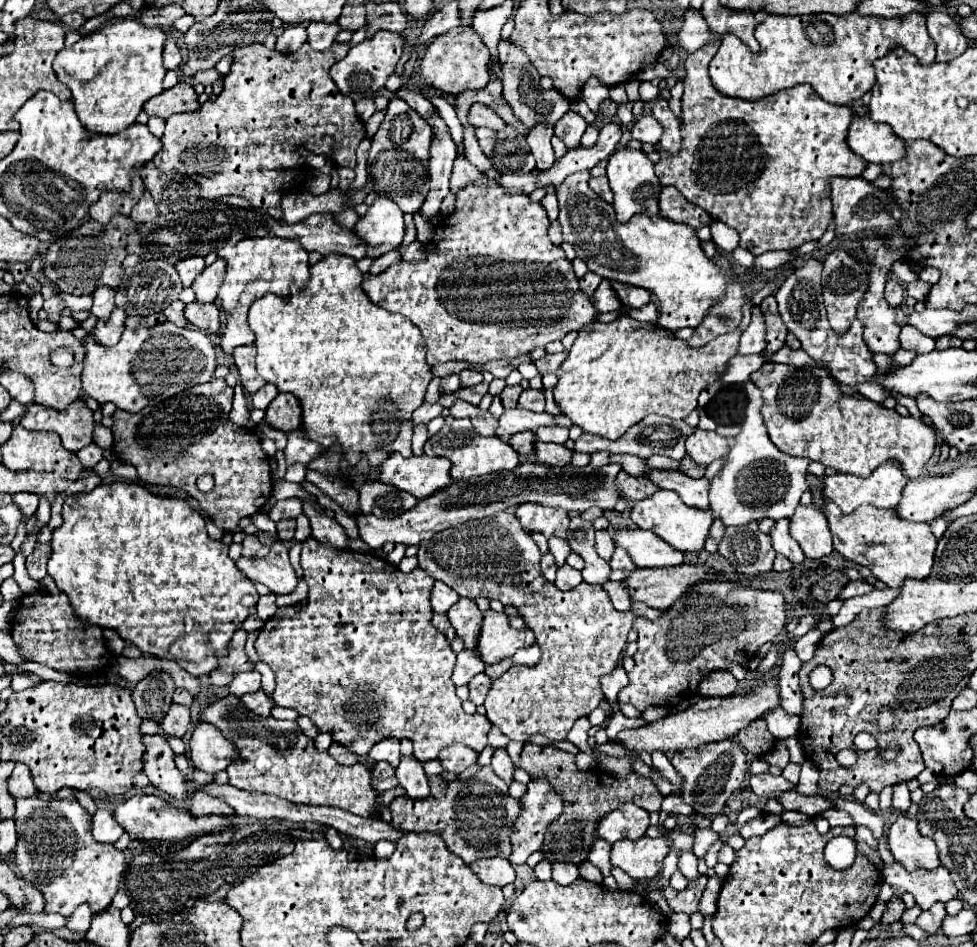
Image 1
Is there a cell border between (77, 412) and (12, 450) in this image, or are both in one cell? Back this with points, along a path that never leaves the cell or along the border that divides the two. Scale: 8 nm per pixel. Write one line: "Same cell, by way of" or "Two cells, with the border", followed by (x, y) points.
Two cells, with the border (20, 423), (27, 430), (56, 432), (61, 437), (64, 447), (71, 452), (77, 453)

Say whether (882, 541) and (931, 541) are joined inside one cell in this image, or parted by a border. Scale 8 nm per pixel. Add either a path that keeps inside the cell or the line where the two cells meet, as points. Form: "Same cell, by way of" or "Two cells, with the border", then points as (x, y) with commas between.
Same cell, by way of (901, 529)

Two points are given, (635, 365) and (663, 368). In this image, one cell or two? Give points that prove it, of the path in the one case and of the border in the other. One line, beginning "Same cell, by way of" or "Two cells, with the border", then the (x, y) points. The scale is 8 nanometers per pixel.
Same cell, by way of (649, 365)

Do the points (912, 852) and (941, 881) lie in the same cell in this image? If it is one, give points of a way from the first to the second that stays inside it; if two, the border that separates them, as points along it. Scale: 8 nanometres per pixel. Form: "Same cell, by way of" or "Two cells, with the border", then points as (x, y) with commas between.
Two cells, with the border (895, 862), (898, 862), (898, 865), (903, 866), (909, 872), (914, 872), (918, 869), (934, 870), (940, 865)

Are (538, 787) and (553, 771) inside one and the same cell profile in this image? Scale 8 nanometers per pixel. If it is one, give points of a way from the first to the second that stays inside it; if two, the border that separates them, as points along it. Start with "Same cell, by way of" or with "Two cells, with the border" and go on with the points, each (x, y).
Two cells, with the border (532, 779), (547, 778), (551, 786), (554, 786), (555, 790), (558, 790), (559, 794), (563, 797), (563, 814), (551, 825)

